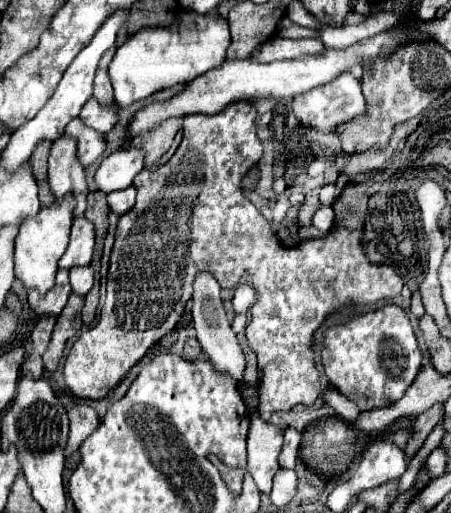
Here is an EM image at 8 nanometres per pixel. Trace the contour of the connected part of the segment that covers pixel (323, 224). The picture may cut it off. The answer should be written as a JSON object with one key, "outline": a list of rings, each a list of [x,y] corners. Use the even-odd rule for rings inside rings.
{"outline":[[[322,206],[322,208],[314,214],[312,224],[314,224],[318,230],[328,232],[328,230],[332,228],[332,224],[334,224],[334,208],[332,208],[332,206]]]}

